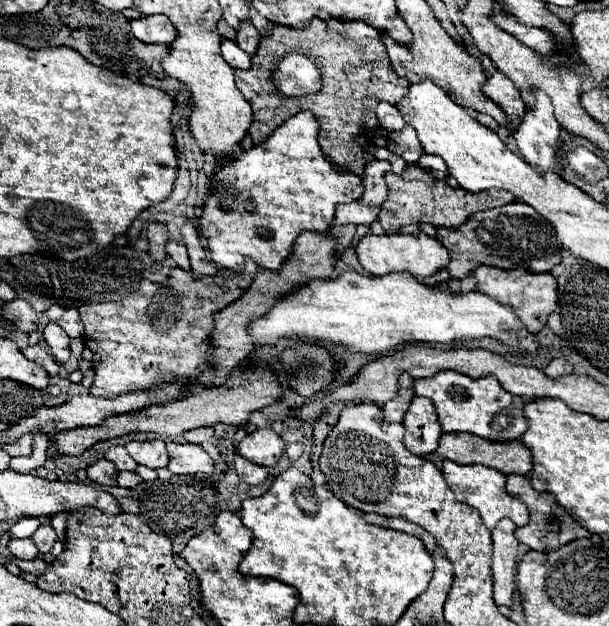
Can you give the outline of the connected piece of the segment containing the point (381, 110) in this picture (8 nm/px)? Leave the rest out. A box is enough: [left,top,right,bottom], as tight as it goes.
[376,102,406,131]

